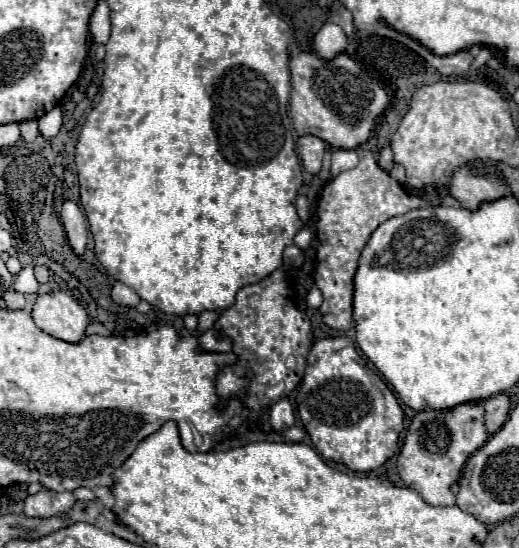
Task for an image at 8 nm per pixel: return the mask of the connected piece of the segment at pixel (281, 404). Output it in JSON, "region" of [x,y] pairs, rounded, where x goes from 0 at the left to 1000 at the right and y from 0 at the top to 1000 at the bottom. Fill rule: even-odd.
{"region":[[[555,724],[547,728],[536,728],[524,743],[520,743],[520,772],[528,779],[528,786],[543,790],[547,783],[563,779],[570,768],[566,761],[566,746],[563,746],[563,735]]]}

